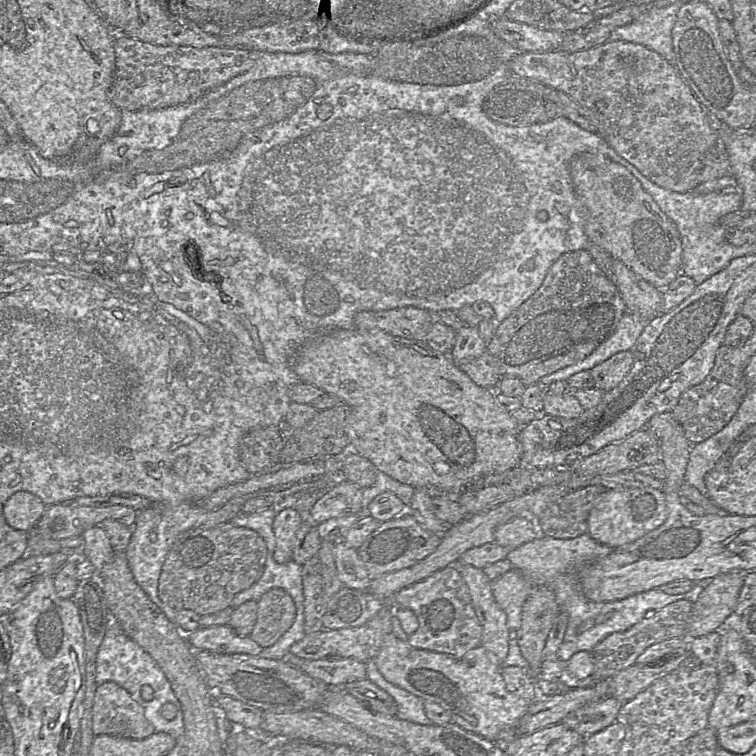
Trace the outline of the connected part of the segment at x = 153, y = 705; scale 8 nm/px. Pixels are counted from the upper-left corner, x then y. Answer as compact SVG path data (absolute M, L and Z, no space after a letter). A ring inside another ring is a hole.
M116 622L109 624L99 646L96 656L95 682L97 686L105 682L118 684L144 709L144 715L154 727L155 732L165 732L175 739L183 738L184 722L181 704L175 696L168 679L153 658L127 637ZM144 685L148 685L153 689L153 698L149 701L145 701L141 697L141 688ZM167 702L173 703L177 708L177 714L171 720L165 719L161 714L161 708Z

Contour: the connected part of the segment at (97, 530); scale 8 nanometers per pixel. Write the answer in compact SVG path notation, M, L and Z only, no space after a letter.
M100 525L86 530L79 538L82 558L88 559L97 573L112 560L114 550L109 538Z

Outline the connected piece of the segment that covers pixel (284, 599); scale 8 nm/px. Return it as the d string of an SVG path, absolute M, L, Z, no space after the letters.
M272 588L258 601L257 620L250 635L262 648L277 642L293 625L296 606L282 588Z

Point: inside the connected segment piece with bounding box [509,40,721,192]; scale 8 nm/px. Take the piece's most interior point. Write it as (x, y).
(642, 107)

